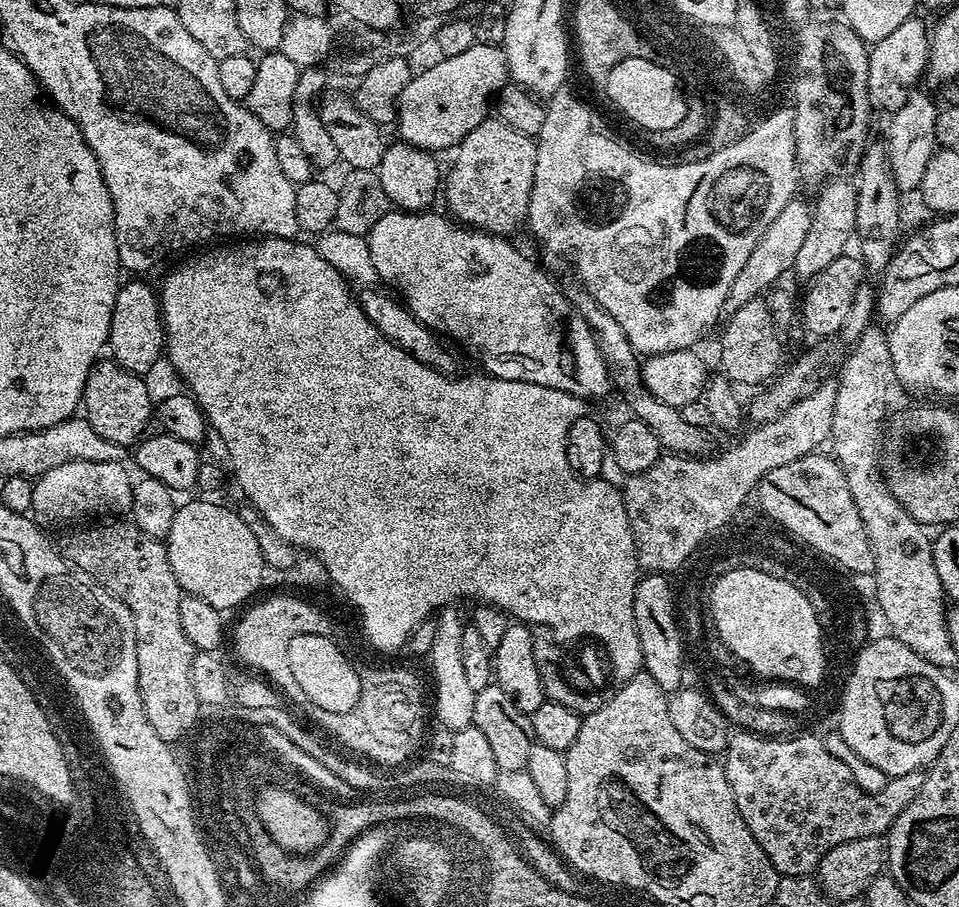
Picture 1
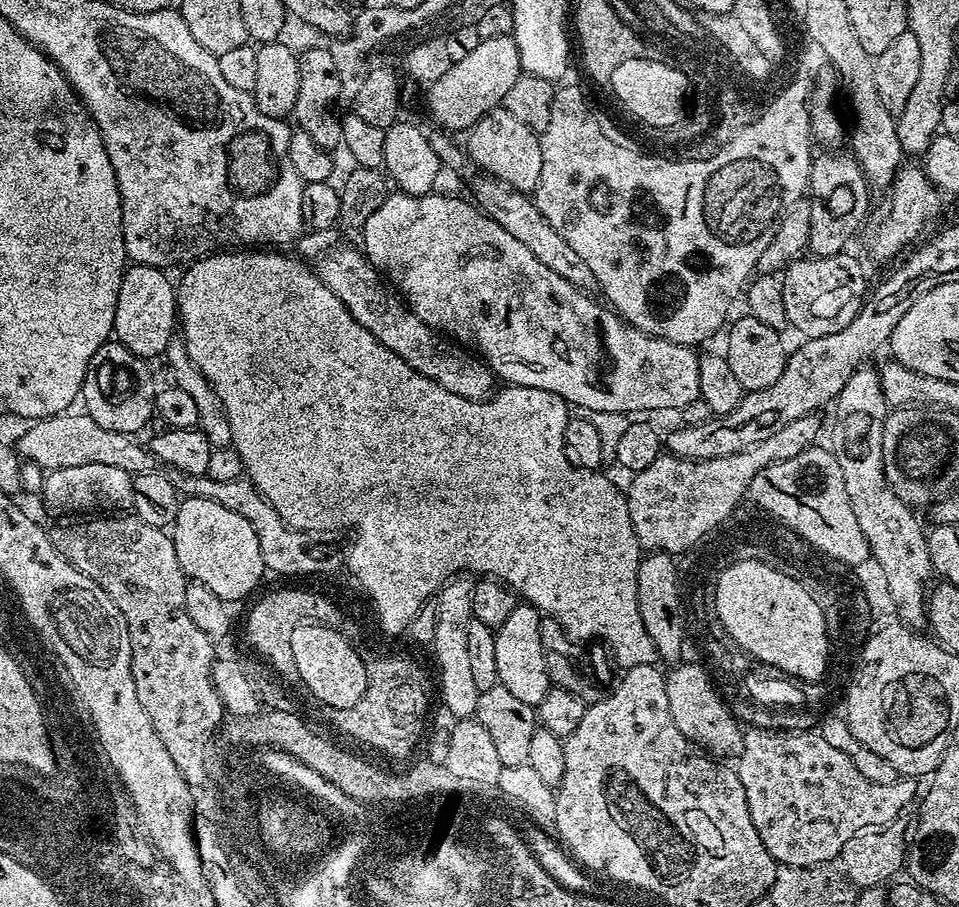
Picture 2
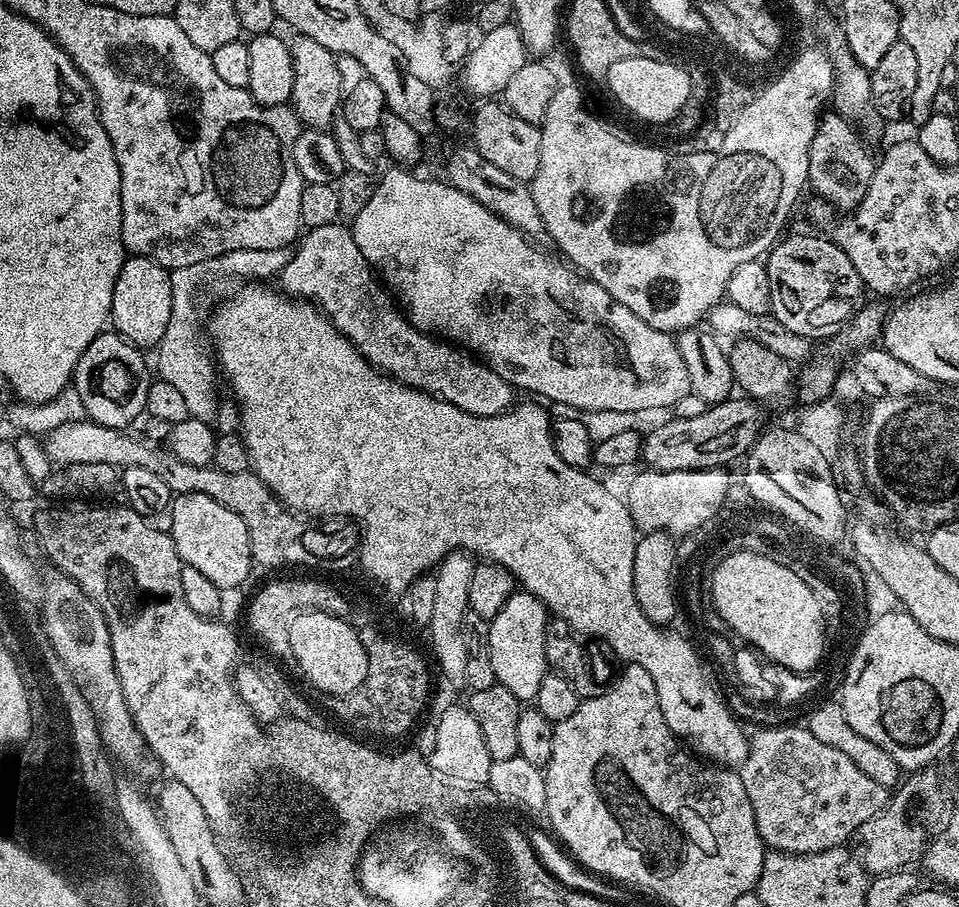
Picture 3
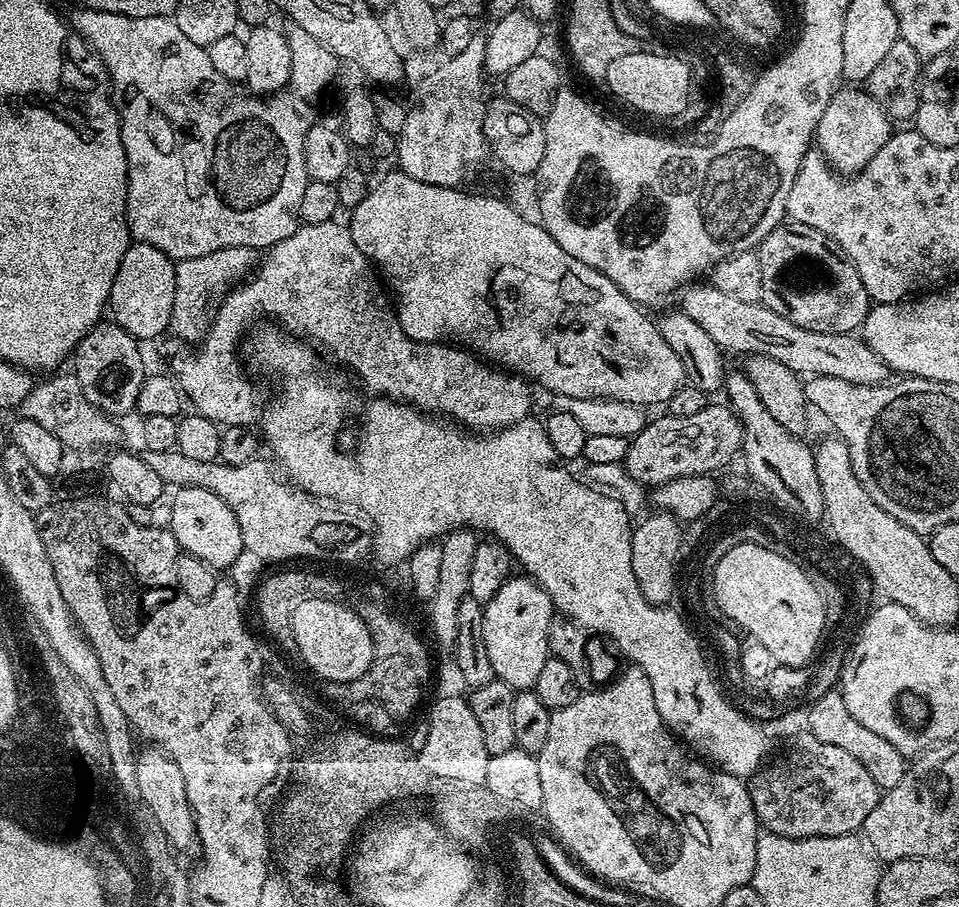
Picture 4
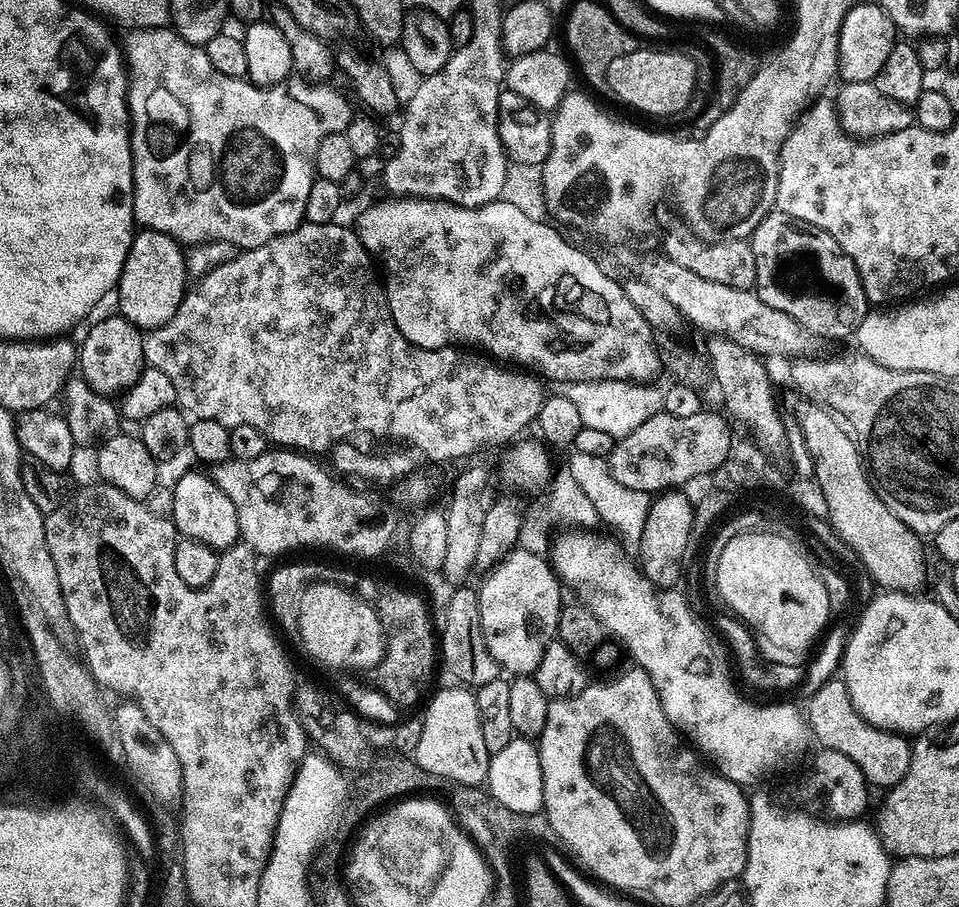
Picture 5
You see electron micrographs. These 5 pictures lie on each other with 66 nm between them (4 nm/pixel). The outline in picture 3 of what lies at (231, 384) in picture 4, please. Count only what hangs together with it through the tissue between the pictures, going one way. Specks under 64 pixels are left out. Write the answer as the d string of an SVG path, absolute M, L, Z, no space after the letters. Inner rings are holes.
M342 224L318 226L303 233L293 257L278 275L279 281L288 284L287 295L317 305L374 367L394 380L429 392L475 416L493 416L513 407L512 385L494 374L492 368L451 343L419 332L408 321L362 250L358 250L351 231Z

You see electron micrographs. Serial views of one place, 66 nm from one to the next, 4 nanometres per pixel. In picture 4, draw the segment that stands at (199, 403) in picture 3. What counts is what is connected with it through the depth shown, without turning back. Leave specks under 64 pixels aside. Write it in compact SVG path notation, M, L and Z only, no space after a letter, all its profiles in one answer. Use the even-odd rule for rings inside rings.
M226 247L204 254L199 258L179 260L175 263L174 307L168 323L169 333L189 344L197 343L211 323L210 296L212 292L225 289L228 285L243 279L257 265L260 254L250 247Z

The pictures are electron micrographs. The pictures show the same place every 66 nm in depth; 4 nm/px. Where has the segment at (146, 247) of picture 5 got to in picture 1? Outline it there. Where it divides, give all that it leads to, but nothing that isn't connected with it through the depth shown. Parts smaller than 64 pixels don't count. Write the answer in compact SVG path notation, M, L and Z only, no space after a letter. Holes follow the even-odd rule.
M143 279L121 283L114 298L114 314L110 318L110 334L107 347L111 359L121 364L126 370L137 374L148 374L166 352L164 339L164 317L160 315L160 298L157 289L143 284ZM112 348L112 352L111 352Z

